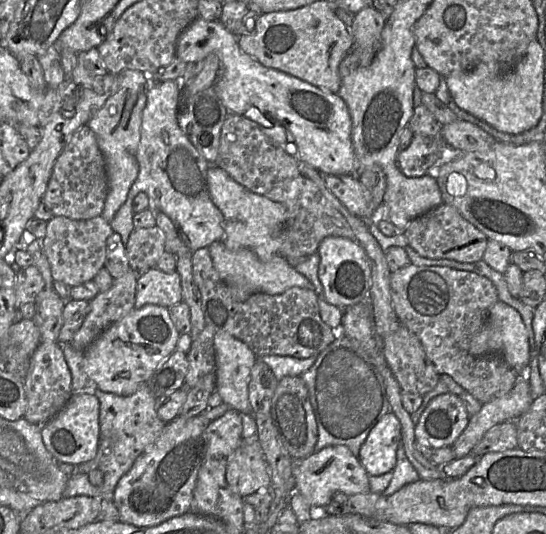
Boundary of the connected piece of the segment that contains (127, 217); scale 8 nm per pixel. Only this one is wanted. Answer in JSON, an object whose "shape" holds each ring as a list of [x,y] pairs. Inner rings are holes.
{"shape":[[[184,77],[163,82],[152,80],[150,83],[147,102],[142,112],[140,142],[136,153],[139,172],[128,191],[126,201],[109,223],[113,231],[120,235],[124,247],[135,229],[132,202],[140,192],[148,196],[148,209],[162,212],[170,218],[180,239],[191,252],[208,248],[214,241],[223,240],[223,215],[212,202],[209,193],[207,172],[211,165],[178,124],[183,85]]]}

